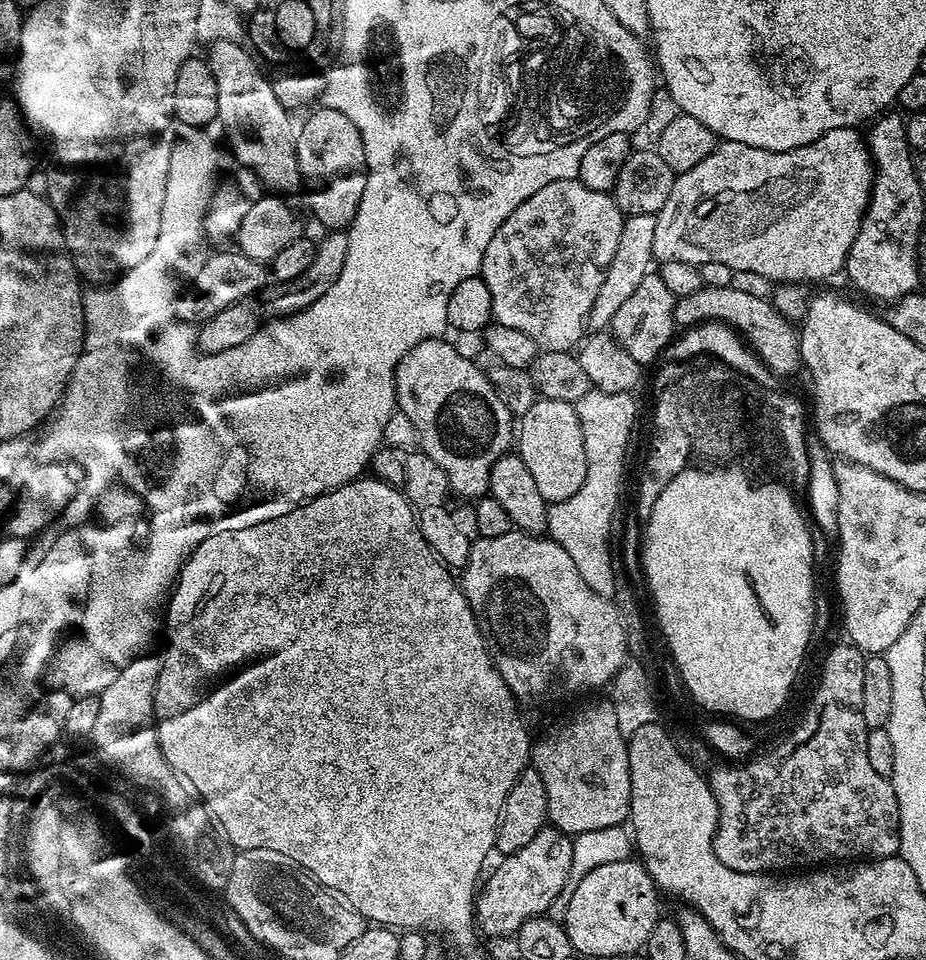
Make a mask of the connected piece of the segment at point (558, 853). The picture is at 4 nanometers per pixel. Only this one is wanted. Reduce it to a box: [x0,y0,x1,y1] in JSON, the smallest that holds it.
[474,826,572,937]

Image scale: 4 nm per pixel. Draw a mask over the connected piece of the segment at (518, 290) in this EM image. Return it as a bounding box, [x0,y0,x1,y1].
[480,178,625,352]

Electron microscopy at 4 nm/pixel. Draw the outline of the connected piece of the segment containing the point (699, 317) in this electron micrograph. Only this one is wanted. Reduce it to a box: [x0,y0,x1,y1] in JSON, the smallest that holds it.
[674,286,801,376]

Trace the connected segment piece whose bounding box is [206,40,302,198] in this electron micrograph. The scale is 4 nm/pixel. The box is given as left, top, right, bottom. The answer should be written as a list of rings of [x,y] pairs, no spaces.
[[[219,40],[207,45],[206,59],[210,72],[214,74],[214,82],[218,85],[218,114],[216,120],[219,127],[226,133],[226,140],[236,144],[236,156],[243,167],[251,168],[260,177],[261,185],[269,193],[291,197],[291,192],[302,188],[302,177],[298,166],[298,138],[300,124],[293,113],[282,102],[278,102],[278,94],[274,94],[274,86],[269,77],[264,77],[260,69],[261,61],[239,40]]]

